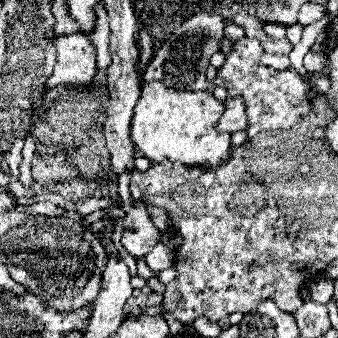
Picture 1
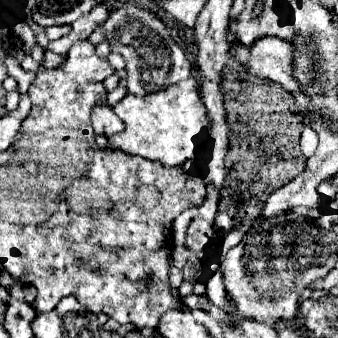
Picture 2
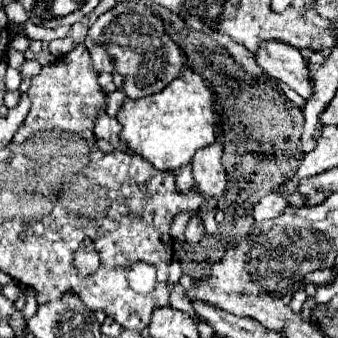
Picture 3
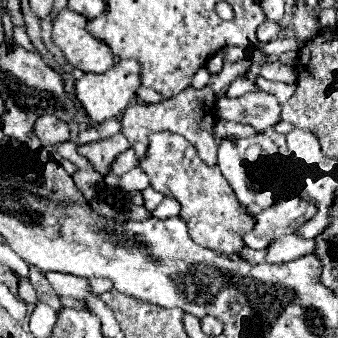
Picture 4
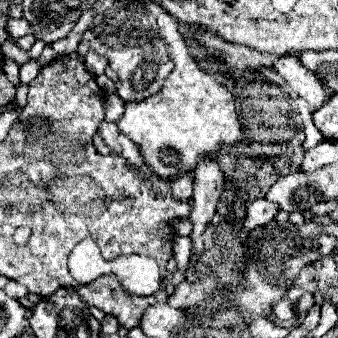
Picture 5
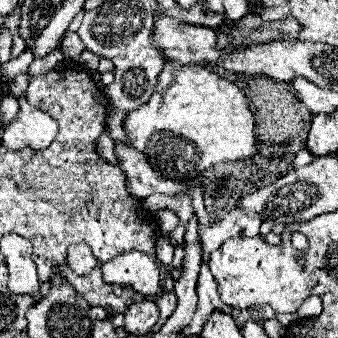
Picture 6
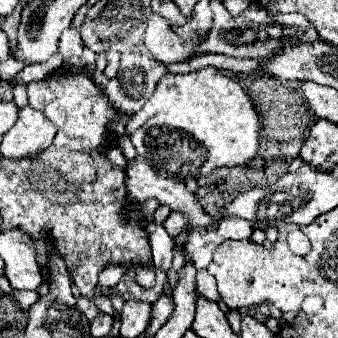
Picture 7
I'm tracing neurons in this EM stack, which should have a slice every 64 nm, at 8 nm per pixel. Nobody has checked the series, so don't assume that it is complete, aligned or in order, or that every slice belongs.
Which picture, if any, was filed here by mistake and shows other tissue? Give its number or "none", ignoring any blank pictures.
4

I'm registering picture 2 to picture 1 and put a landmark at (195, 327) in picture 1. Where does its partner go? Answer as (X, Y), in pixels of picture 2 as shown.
(142, 327)

